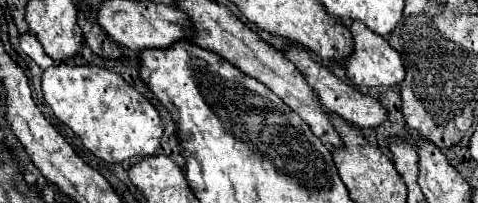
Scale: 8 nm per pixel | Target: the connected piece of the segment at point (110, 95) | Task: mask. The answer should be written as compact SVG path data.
M63 61L57 67L49 67L43 71L41 87L43 87L43 99L53 109L57 119L63 121L69 129L73 129L73 133L95 157L111 163L121 163L131 157L149 157L159 147L163 135L163 123L157 109L139 91L135 91L121 75L97 65L75 65L71 61L67 63Z

